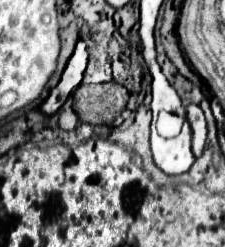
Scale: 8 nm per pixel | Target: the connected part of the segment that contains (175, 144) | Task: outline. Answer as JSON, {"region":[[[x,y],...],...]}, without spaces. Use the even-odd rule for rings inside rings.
{"region":[[[152,136],[152,154],[156,166],[170,174],[184,174],[194,164],[190,136],[176,136],[172,140],[164,140],[160,136]]]}

